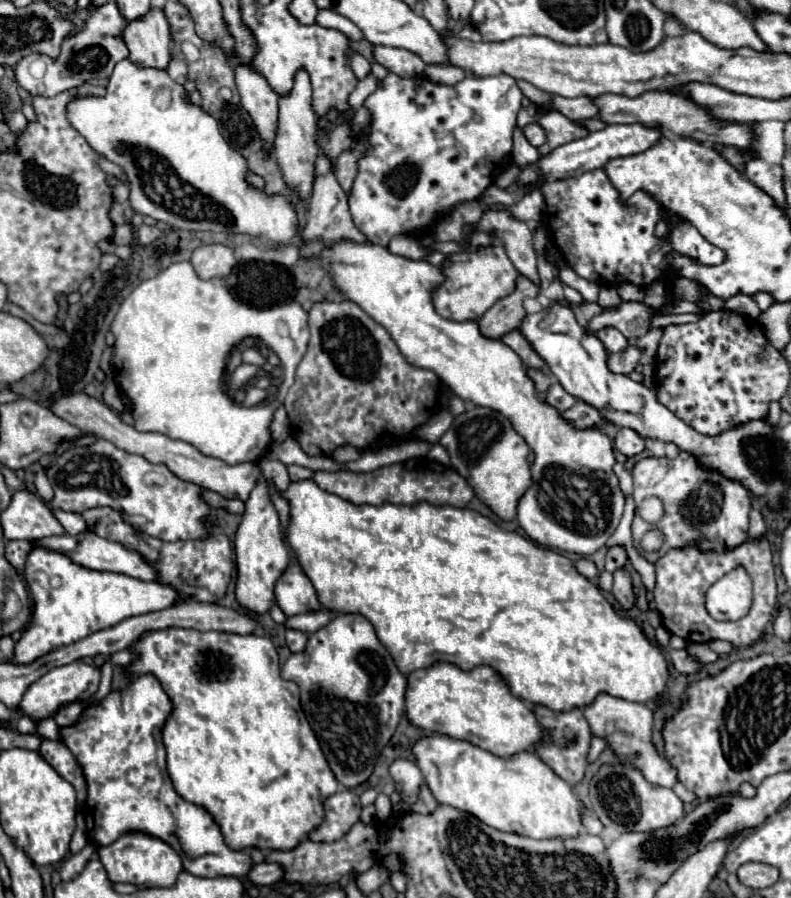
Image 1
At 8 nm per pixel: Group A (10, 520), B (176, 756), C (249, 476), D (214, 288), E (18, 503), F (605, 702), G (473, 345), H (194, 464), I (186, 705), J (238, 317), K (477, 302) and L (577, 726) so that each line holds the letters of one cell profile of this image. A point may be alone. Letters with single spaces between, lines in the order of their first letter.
A E
B I
C H
D J
F
G
K
L

